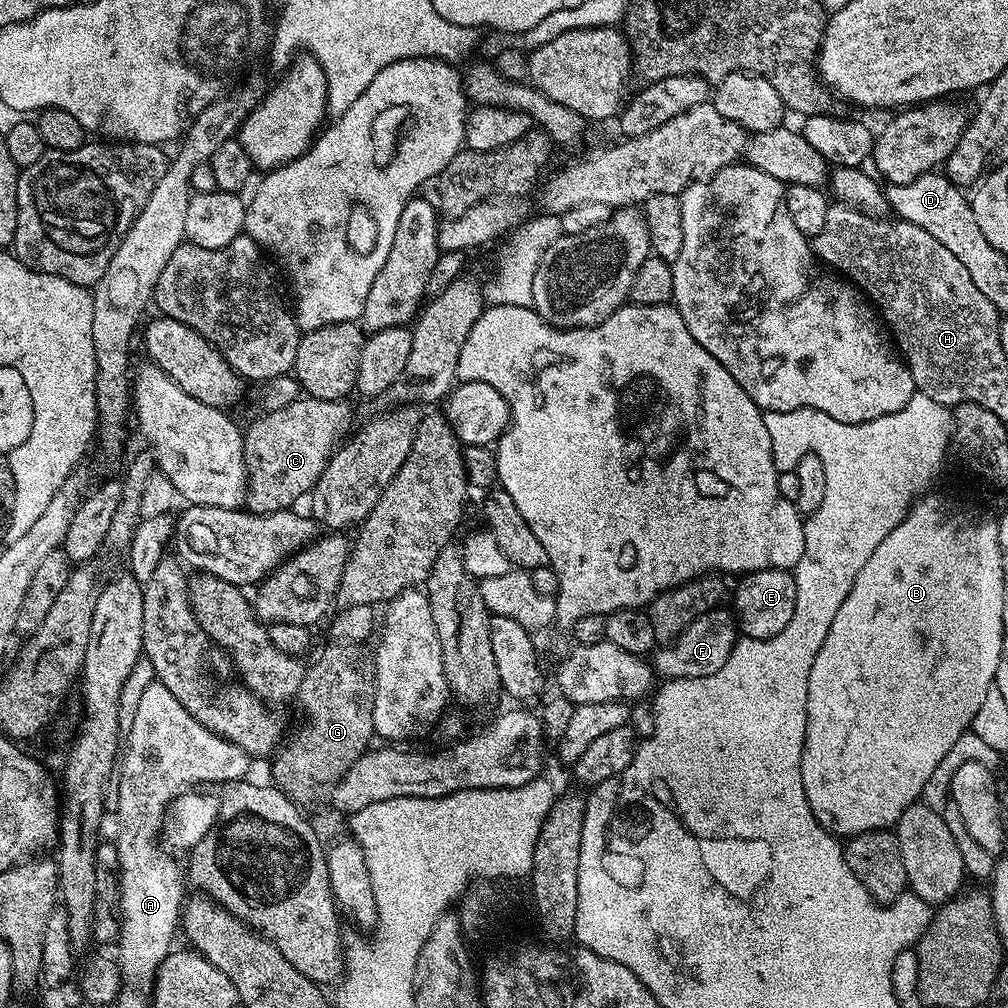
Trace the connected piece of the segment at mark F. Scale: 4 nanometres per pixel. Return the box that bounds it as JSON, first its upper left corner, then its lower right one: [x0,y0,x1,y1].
[650,611,738,680]

